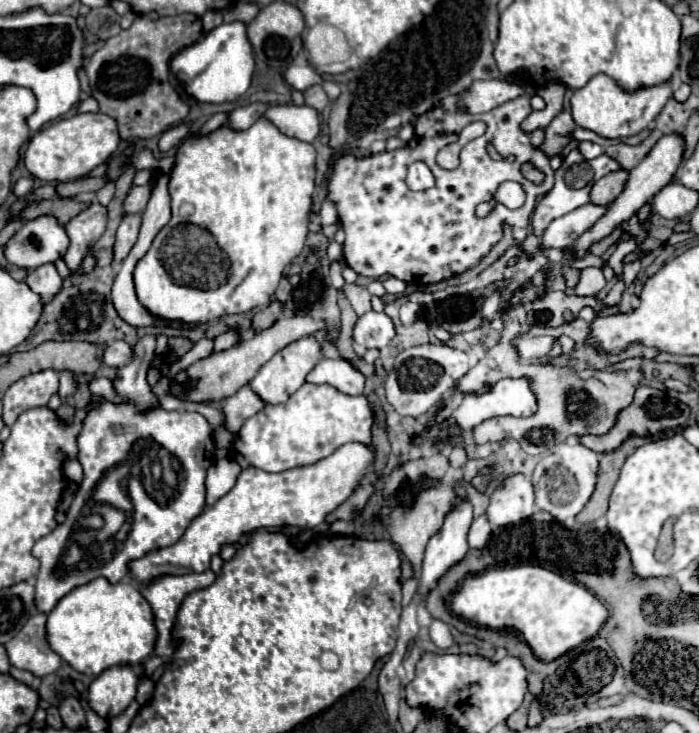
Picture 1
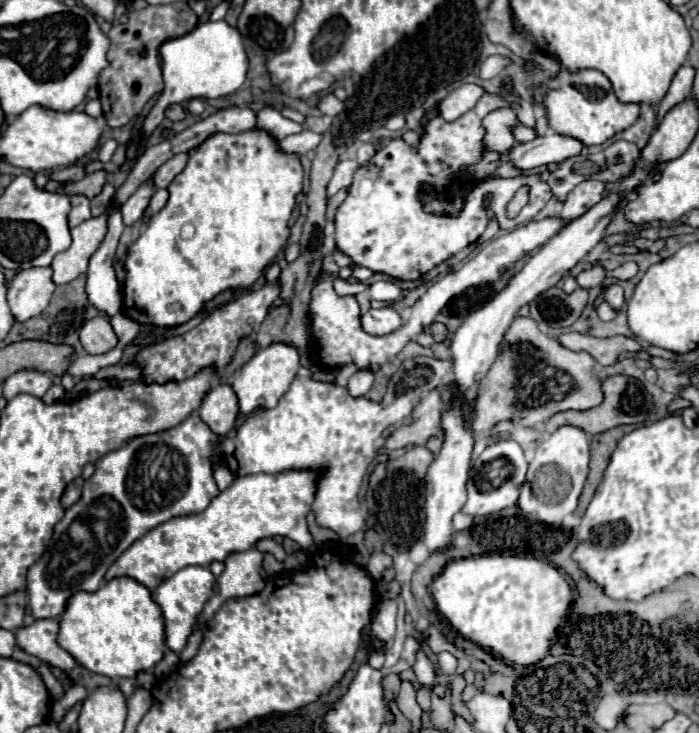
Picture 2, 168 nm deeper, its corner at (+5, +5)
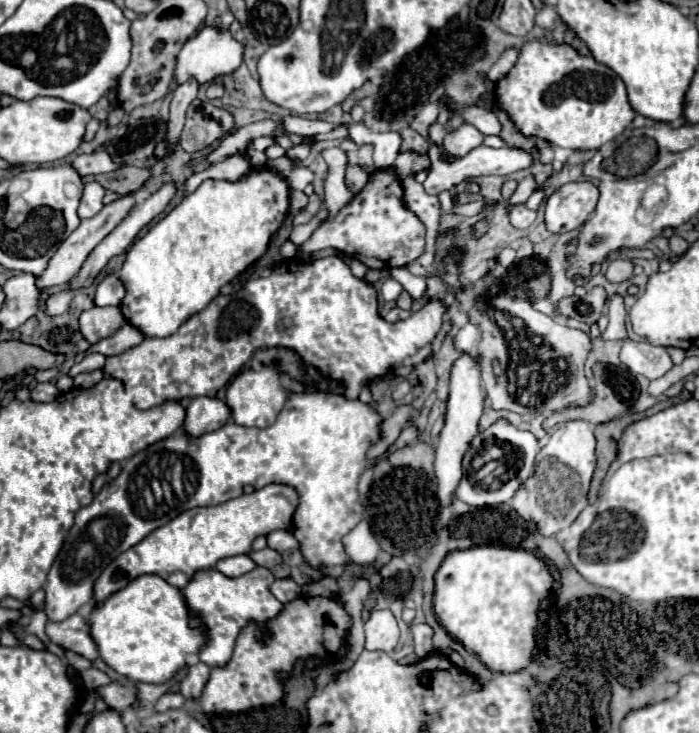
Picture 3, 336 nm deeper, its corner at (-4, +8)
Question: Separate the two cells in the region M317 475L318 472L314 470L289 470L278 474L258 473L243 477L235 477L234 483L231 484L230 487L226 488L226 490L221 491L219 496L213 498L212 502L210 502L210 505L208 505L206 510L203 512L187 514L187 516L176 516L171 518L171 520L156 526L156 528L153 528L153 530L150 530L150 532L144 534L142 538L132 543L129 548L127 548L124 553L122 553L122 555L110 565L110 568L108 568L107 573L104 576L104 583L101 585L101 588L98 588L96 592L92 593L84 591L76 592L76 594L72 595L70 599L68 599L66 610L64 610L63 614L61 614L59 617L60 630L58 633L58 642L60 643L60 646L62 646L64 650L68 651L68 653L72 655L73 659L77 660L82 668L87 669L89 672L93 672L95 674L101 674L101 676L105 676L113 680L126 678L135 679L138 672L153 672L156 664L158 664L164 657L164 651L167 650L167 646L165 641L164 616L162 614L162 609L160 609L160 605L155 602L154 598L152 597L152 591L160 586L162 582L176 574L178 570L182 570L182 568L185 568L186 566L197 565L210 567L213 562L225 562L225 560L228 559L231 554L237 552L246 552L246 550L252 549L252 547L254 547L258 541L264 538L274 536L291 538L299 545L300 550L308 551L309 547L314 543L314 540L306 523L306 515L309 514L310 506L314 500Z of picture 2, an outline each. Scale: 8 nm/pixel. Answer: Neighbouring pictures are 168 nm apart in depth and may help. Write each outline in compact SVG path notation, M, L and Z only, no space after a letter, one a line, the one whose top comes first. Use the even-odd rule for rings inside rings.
M289 470L278 474L258 473L235 477L234 483L221 491L219 496L213 498L203 512L171 518L132 543L110 565L104 576L104 582L119 577L130 577L144 584L150 591L154 591L162 582L186 566L210 567L213 562L225 562L231 554L246 552L252 549L258 541L274 536L291 538L299 545L300 550L308 551L314 540L306 523L306 515L309 514L314 500L317 475L318 472L314 470Z
M130 577L105 581L96 592L76 592L68 599L66 610L59 617L58 642L64 650L89 672L101 674L113 680L133 678L138 672L153 672L167 650L165 621L160 605L152 597L152 591Z

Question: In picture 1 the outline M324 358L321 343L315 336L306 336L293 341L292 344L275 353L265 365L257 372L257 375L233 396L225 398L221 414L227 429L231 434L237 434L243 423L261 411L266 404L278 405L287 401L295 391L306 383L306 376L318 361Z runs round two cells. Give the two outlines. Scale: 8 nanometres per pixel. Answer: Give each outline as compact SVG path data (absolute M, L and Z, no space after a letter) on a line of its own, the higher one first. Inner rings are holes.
M315 336L301 337L275 353L265 365L261 366L257 375L248 385L266 404L278 405L287 401L295 391L306 383L307 374L312 371L321 358L324 358L321 343L315 339Z
M243 385L233 396L225 398L221 414L226 428L235 435L247 419L259 413L264 407L265 401L253 392L249 385Z

